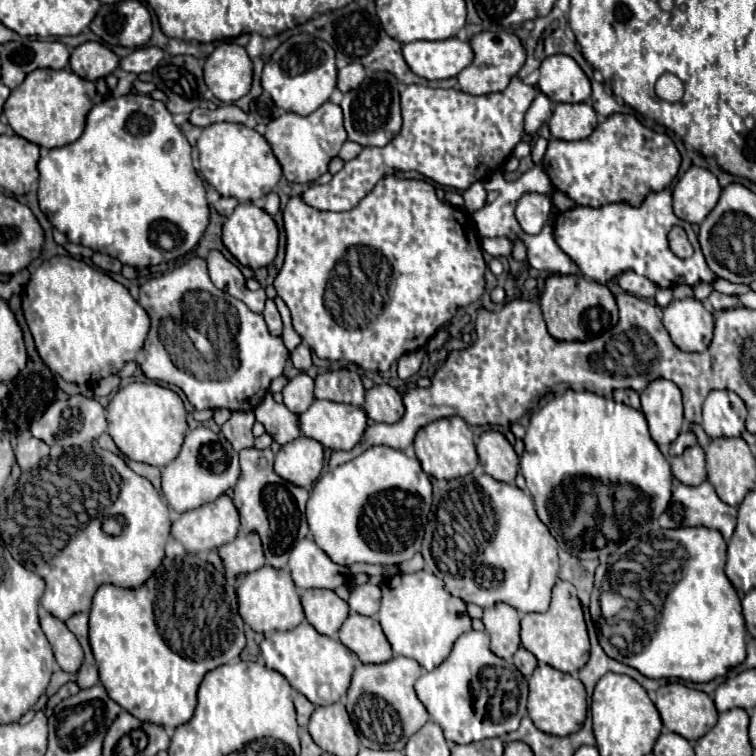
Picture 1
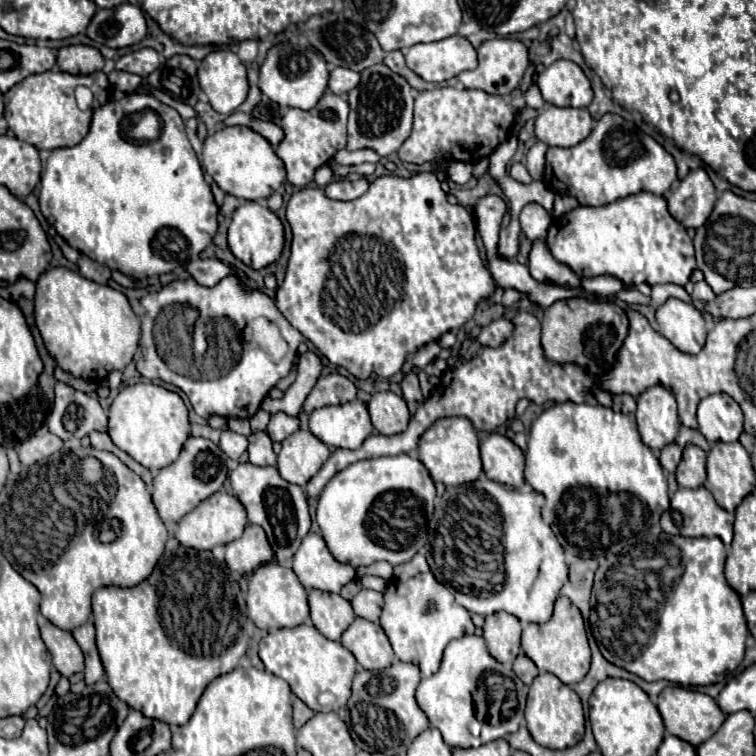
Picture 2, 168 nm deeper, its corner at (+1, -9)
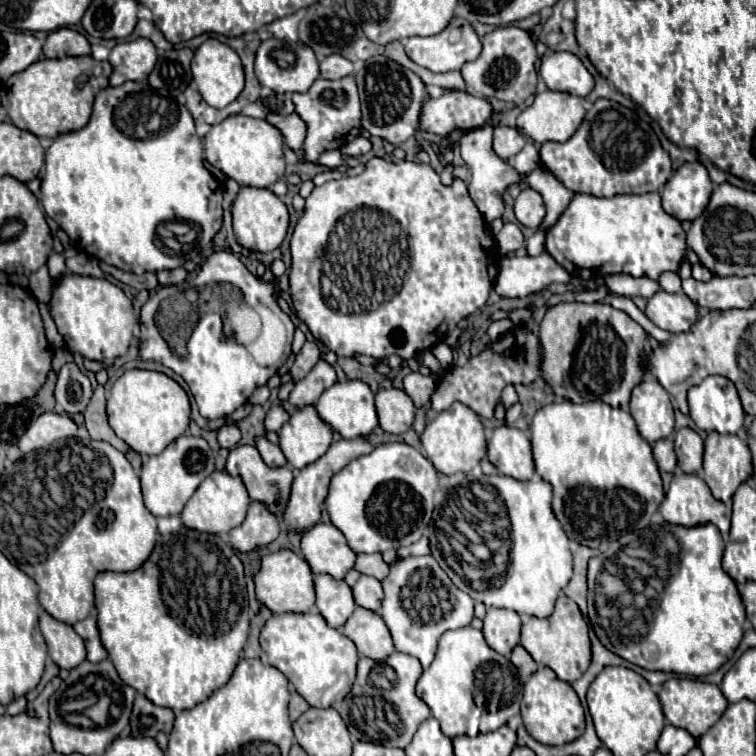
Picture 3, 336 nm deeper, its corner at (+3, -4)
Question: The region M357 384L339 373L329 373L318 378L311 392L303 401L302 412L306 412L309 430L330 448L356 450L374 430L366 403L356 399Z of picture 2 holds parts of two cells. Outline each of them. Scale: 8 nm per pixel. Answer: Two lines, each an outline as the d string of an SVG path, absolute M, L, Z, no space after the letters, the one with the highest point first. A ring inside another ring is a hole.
M329 373L318 378L303 401L302 412L309 413L325 406L344 404L356 399L357 384L339 373Z
M360 399L325 406L308 415L310 432L334 449L356 450L374 430L366 403Z

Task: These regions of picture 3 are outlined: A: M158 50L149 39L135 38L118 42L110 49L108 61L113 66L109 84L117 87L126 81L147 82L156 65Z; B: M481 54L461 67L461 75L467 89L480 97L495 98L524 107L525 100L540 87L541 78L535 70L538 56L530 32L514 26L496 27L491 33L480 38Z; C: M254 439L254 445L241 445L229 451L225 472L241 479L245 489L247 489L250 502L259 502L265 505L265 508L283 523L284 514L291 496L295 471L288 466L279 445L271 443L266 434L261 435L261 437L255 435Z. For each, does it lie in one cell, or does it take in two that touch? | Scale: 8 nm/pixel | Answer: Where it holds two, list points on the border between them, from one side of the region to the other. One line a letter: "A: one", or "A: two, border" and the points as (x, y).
A: one
B: one
C: two, border (254, 445), (259, 456), (269, 466), (274, 467), (286, 464)

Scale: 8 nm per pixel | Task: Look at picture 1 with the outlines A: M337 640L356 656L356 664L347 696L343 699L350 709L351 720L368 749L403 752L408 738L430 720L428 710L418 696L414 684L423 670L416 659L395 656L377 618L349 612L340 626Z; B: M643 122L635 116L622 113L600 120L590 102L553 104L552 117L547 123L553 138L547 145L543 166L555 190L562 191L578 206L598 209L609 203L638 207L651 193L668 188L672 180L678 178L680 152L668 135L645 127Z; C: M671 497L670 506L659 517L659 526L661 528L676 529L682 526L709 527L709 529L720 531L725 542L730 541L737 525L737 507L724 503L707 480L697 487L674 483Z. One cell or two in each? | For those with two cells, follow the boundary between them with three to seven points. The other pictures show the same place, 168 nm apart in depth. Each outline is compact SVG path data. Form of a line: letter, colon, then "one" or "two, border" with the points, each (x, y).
A: two, border (394, 655), (381, 663), (356, 661)
B: two, border (600, 120), (592, 132), (580, 140), (569, 141), (553, 138)
C: one

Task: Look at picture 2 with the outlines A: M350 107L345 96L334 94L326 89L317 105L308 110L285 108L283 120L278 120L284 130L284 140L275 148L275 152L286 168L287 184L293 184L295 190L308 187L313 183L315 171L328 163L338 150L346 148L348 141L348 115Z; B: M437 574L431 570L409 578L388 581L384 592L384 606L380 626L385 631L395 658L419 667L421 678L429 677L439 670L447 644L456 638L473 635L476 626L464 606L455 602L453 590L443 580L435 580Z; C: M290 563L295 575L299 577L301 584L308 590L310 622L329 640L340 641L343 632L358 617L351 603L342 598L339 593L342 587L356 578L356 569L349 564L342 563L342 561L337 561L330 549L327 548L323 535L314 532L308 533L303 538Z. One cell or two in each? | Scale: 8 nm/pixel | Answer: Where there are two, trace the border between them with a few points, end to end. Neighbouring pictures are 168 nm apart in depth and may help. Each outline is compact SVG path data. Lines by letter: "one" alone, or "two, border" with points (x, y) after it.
A: one
B: one
C: two, border (308, 591), (311, 588), (318, 588), (338, 593)

